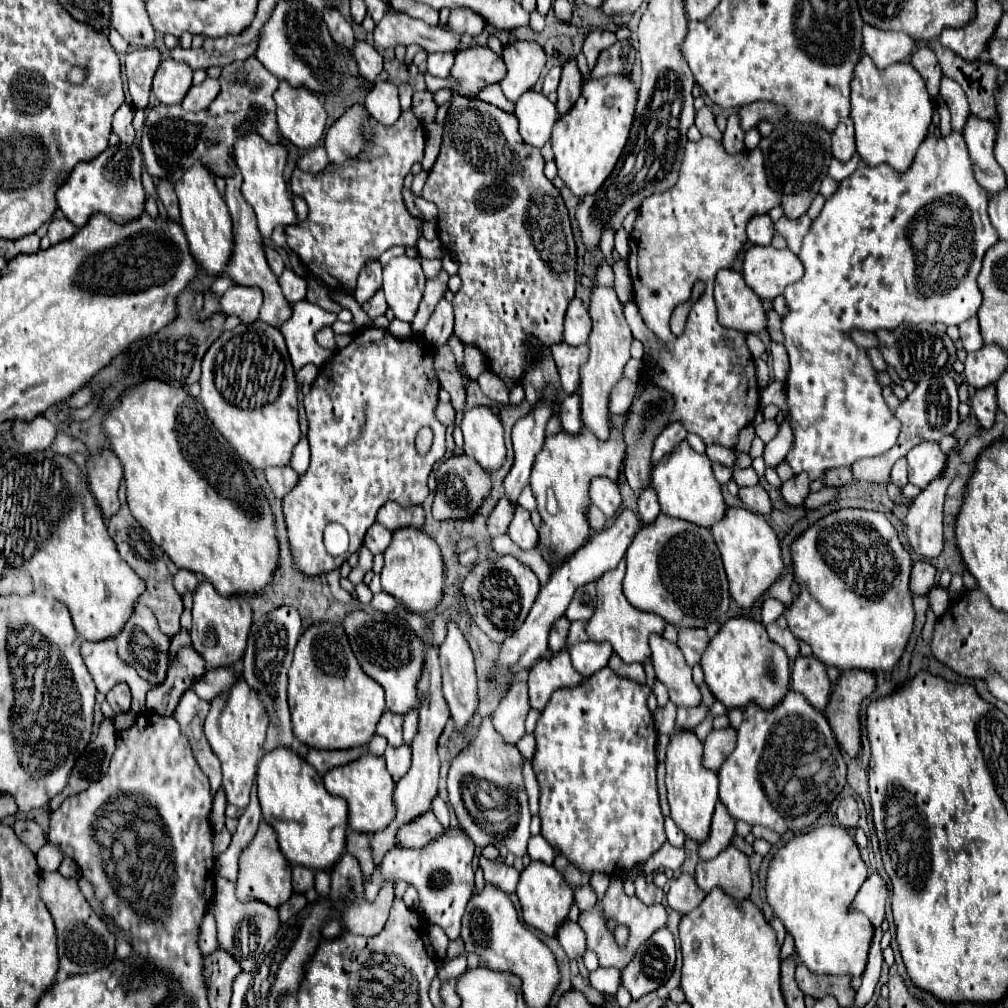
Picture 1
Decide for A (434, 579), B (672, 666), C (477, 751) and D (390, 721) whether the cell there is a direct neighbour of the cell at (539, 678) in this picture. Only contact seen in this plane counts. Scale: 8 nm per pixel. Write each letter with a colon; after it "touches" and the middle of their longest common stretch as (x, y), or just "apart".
A: apart
B: apart
C: apart
D: apart

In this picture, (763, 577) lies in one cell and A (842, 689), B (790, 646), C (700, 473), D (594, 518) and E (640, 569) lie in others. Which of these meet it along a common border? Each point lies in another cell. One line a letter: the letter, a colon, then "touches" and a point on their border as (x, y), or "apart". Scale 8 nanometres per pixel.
A: apart
B: apart
C: touches (719, 519)
D: apart
E: touches (722, 562)

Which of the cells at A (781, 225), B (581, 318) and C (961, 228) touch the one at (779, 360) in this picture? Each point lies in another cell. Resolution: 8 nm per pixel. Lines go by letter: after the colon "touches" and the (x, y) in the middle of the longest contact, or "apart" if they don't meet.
A: apart
B: apart
C: touches (788, 363)

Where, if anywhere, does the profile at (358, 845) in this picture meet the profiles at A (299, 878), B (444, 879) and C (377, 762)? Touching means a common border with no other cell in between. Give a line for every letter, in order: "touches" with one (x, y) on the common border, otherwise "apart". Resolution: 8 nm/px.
A: apart
B: touches (371, 873)
C: touches (360, 832)

